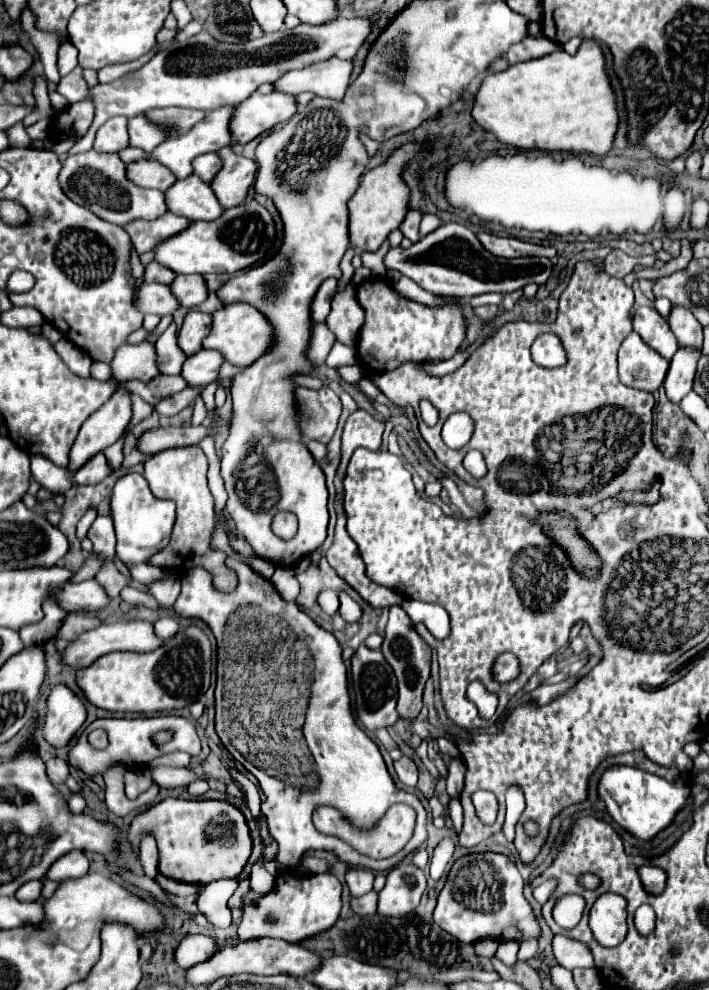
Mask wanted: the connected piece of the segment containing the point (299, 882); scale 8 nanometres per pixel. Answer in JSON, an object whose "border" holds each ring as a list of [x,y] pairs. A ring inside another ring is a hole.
{"border":[[[281,873],[271,893],[255,895],[249,891],[245,895],[239,939],[247,941],[255,937],[287,937],[289,941],[301,941],[315,935],[317,931],[325,931],[339,917],[341,891],[343,885],[337,881],[337,877],[329,877],[329,873],[315,873],[309,877],[285,877],[285,873]]]}

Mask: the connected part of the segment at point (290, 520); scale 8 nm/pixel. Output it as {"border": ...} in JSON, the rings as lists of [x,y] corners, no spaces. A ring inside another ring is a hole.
{"border":[[[279,512],[274,516],[271,527],[278,537],[289,540],[297,532],[297,518],[291,512]]]}

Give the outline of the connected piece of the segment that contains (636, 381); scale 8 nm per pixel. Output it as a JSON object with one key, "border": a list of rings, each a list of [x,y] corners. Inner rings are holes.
{"border":[[[633,331],[619,347],[619,379],[633,389],[655,393],[665,381],[669,361],[649,349]]]}

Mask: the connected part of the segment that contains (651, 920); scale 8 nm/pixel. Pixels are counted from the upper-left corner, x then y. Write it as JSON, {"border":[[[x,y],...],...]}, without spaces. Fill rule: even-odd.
{"border":[[[641,905],[641,907],[637,909],[635,925],[637,925],[637,931],[639,931],[641,935],[651,933],[653,927],[655,927],[655,911],[653,911],[649,905]]]}

